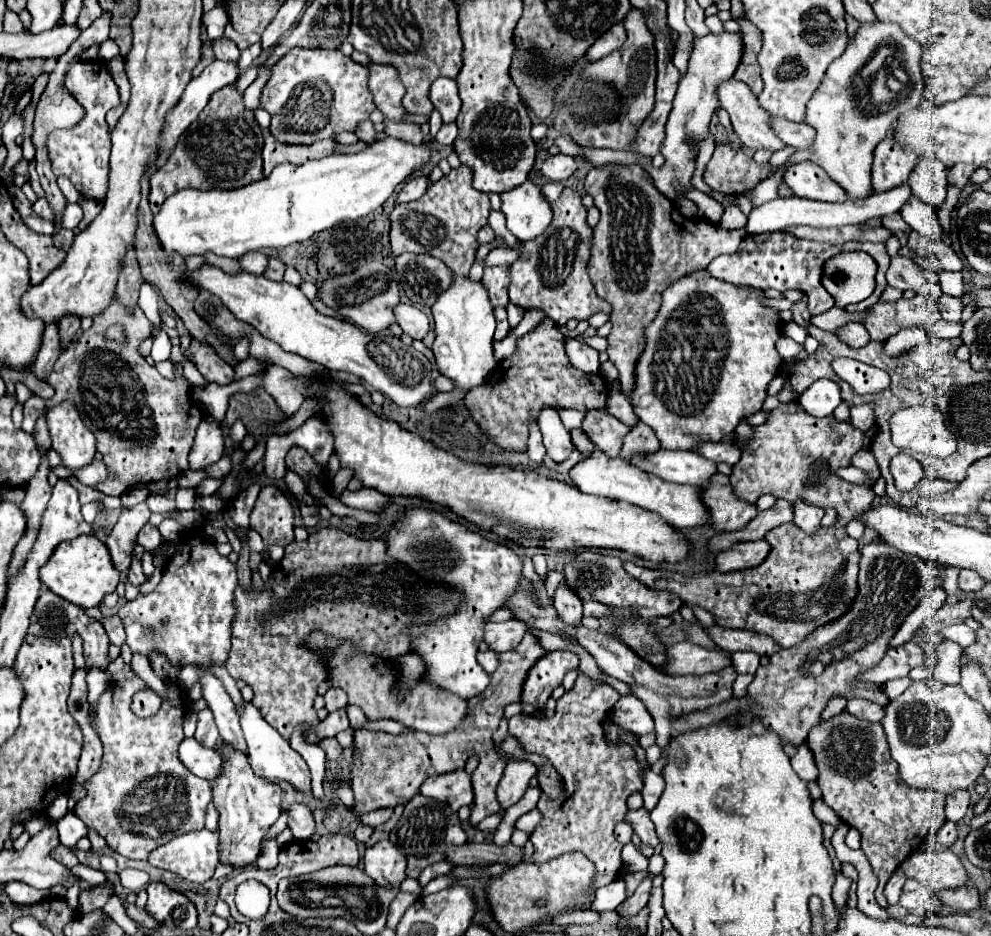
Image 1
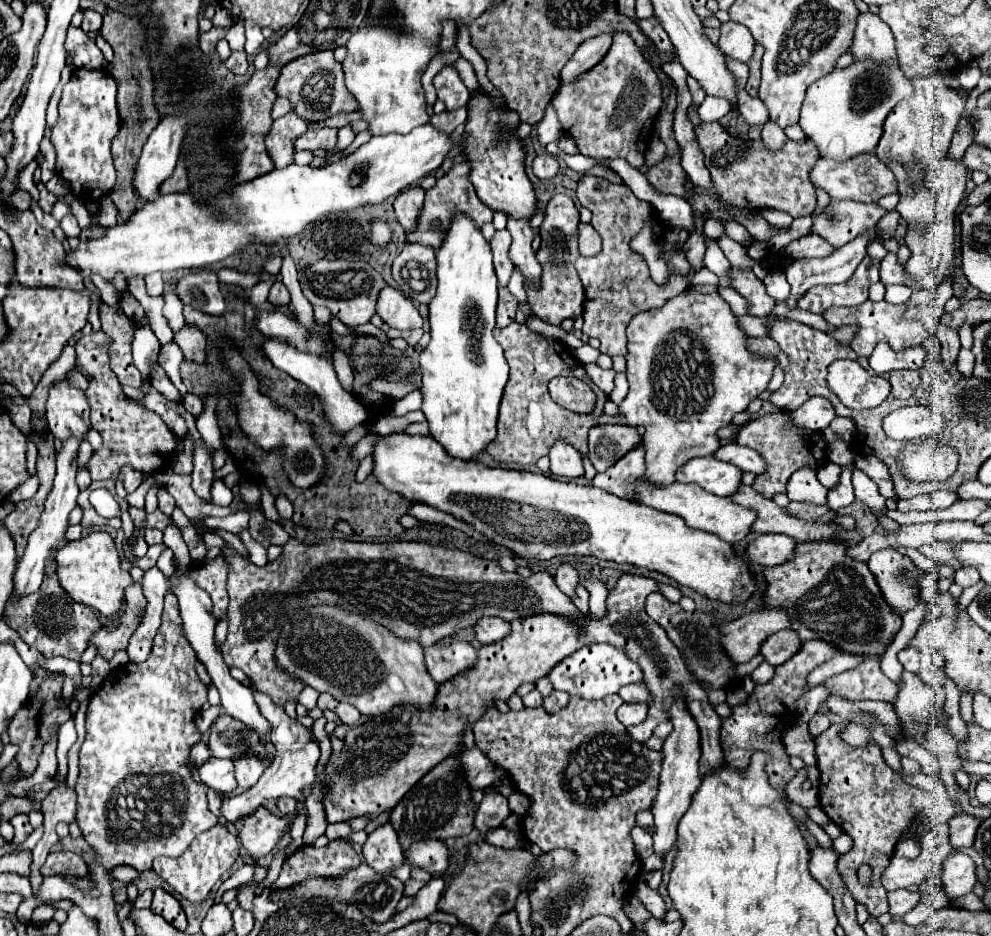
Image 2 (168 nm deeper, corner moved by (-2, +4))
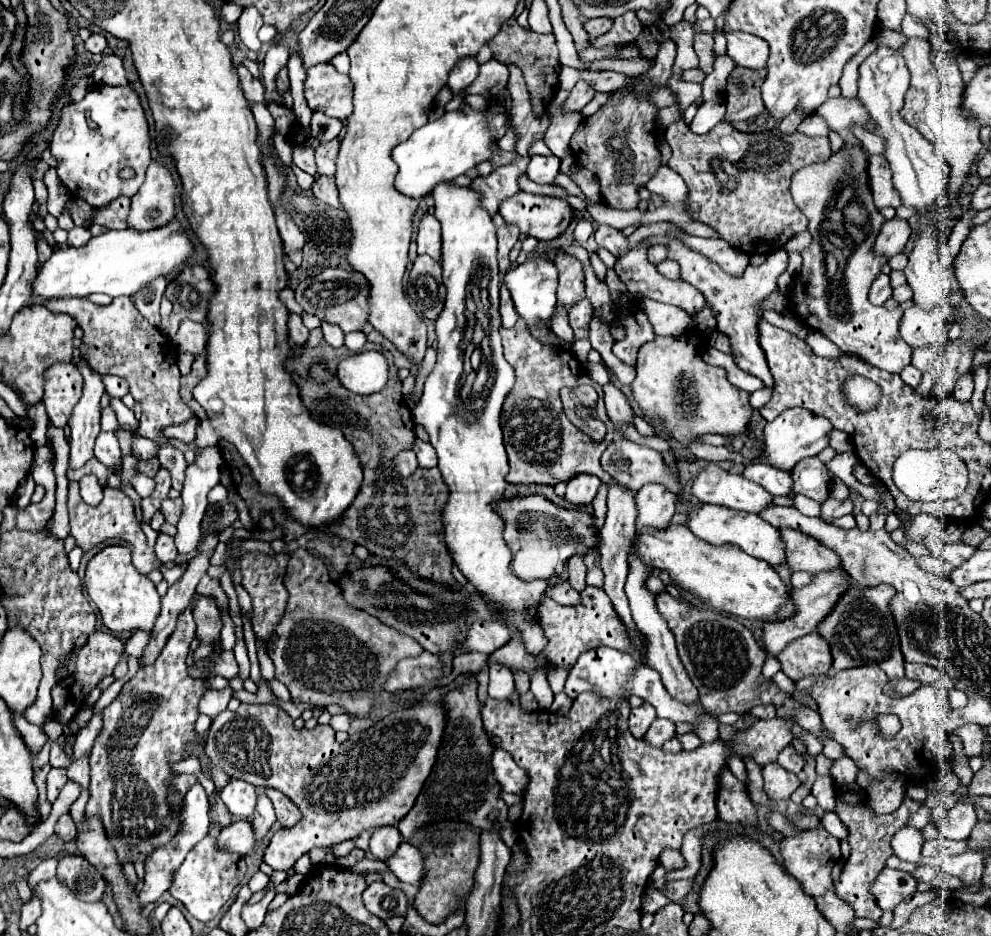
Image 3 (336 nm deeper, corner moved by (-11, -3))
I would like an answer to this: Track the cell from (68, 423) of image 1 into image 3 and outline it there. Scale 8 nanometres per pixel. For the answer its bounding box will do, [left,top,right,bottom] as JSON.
[44,362,82,430]

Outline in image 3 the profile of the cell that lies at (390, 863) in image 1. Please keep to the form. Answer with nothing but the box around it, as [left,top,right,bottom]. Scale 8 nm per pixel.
[370,826,402,860]

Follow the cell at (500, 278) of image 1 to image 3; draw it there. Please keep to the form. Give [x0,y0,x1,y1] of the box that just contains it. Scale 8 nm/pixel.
[498,226,520,272]

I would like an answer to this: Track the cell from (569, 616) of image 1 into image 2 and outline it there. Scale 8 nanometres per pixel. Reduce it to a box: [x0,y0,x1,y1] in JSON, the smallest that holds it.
[555,565,579,597]

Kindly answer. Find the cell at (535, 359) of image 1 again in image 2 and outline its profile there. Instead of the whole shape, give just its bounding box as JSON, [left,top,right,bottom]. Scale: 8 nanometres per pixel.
[487,323,607,465]

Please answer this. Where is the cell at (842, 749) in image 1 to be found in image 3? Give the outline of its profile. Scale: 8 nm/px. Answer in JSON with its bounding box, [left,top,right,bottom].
[836,796,922,920]

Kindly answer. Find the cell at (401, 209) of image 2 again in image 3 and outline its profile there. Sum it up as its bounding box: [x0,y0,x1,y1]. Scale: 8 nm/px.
[416,212,442,260]

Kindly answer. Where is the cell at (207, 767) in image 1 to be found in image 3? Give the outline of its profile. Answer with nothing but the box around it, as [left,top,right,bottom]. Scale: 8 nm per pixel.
[220,778,256,820]

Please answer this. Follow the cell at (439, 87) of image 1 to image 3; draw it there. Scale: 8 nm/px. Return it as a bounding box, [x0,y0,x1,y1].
[448,58,478,104]

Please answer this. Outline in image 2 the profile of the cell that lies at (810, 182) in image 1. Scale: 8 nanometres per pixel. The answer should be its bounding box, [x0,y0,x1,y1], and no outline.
[811,153,897,203]

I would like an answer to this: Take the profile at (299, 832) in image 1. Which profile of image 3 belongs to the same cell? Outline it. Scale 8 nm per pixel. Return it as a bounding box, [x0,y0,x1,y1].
[266,788,302,826]

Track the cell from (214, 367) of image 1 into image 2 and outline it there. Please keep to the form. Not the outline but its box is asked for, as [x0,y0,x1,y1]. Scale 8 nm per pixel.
[173,325,205,363]

